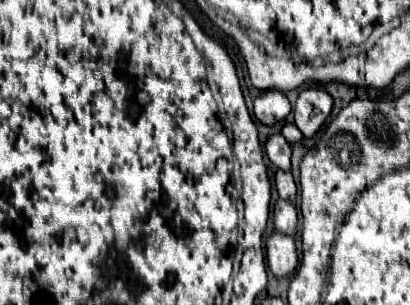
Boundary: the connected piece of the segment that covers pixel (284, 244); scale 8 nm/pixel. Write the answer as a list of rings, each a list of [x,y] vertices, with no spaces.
[[[274,230],[270,234],[270,238],[266,240],[266,258],[268,258],[270,270],[274,276],[282,278],[282,276],[288,276],[290,272],[294,272],[294,268],[298,266],[294,238]]]

